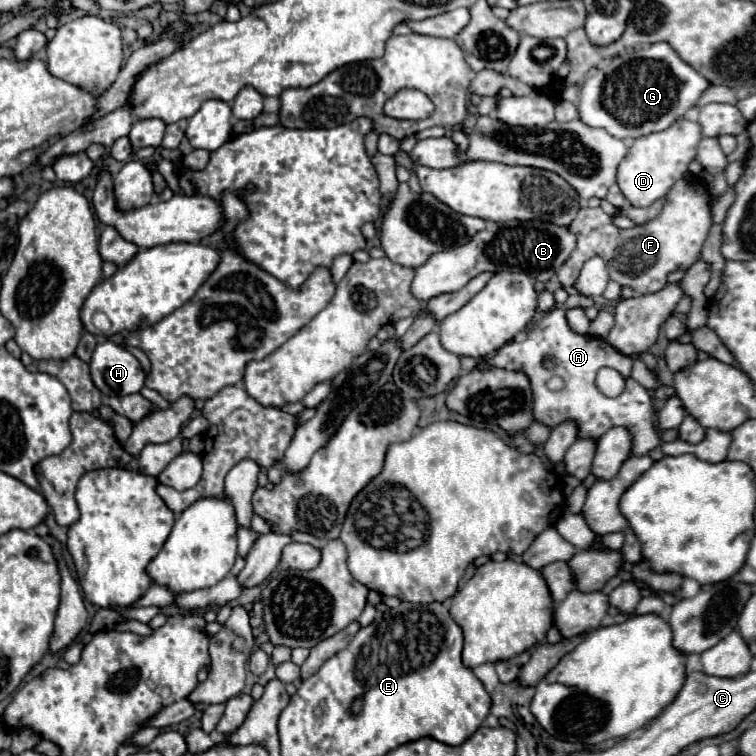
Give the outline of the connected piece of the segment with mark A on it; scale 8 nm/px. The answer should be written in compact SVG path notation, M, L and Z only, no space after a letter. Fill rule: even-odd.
M553 308L551 312L547 312L547 316L541 320L541 322L537 322L537 326L533 328L533 330L529 330L527 332L527 336L523 338L523 340L519 340L519 342L507 342L501 350L497 350L495 352L495 356L489 360L489 364L483 364L481 368L491 368L491 366L499 366L499 368L505 368L505 370L523 370L523 372L527 372L527 376L531 378L531 388L533 388L533 414L535 414L535 420L537 422L543 422L543 424L547 424L547 426L557 426L561 420L577 420L577 426L579 426L579 438L593 438L593 440L599 440L609 428L613 428L613 426L625 426L625 428L629 428L629 432L633 434L633 454L637 454L637 456L643 456L643 454L647 454L647 452L651 452L657 444L659 444L659 438L657 438L657 434L655 434L655 428L653 428L653 402L651 402L651 396L649 396L649 392L639 384L639 382L635 382L631 376L627 376L627 374L631 374L631 366L633 366L633 358L629 358L629 356L621 356L615 348L609 348L609 344L605 342L605 340L601 340L601 338L591 338L591 336L581 336L581 334L577 334L577 332L573 332L569 326L567 326L567 318L565 318L565 310L561 310L561 308ZM547 356L551 356L551 358L555 358L557 360L557 364L555 364L555 368L551 368L551 370L547 370L547 368L543 368L543 358L547 358ZM601 366L609 366L609 368L615 368L615 370L619 370L621 374L625 374L627 376L627 386L625 386L625 390L623 390L623 394L621 396L617 396L617 398L607 398L607 396L603 396L601 392L599 392L599 388L595 386L595 376L597 376L597 370L601 368ZM553 376L559 376L559 378L563 378L563 382L565 382L565 386L563 386L563 390L559 390L559 392L553 392L553 390L549 390L547 388L547 380L549 378L553 378Z

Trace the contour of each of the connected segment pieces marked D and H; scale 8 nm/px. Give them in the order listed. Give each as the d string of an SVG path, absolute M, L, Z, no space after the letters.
M685 118L675 120L667 130L635 138L617 172L617 184L625 198L633 206L649 206L663 198L671 186L689 172L689 162L697 156L697 144L701 138L701 126Z
M111 340L97 344L89 368L93 384L107 396L135 394L145 384L145 372L139 360Z

